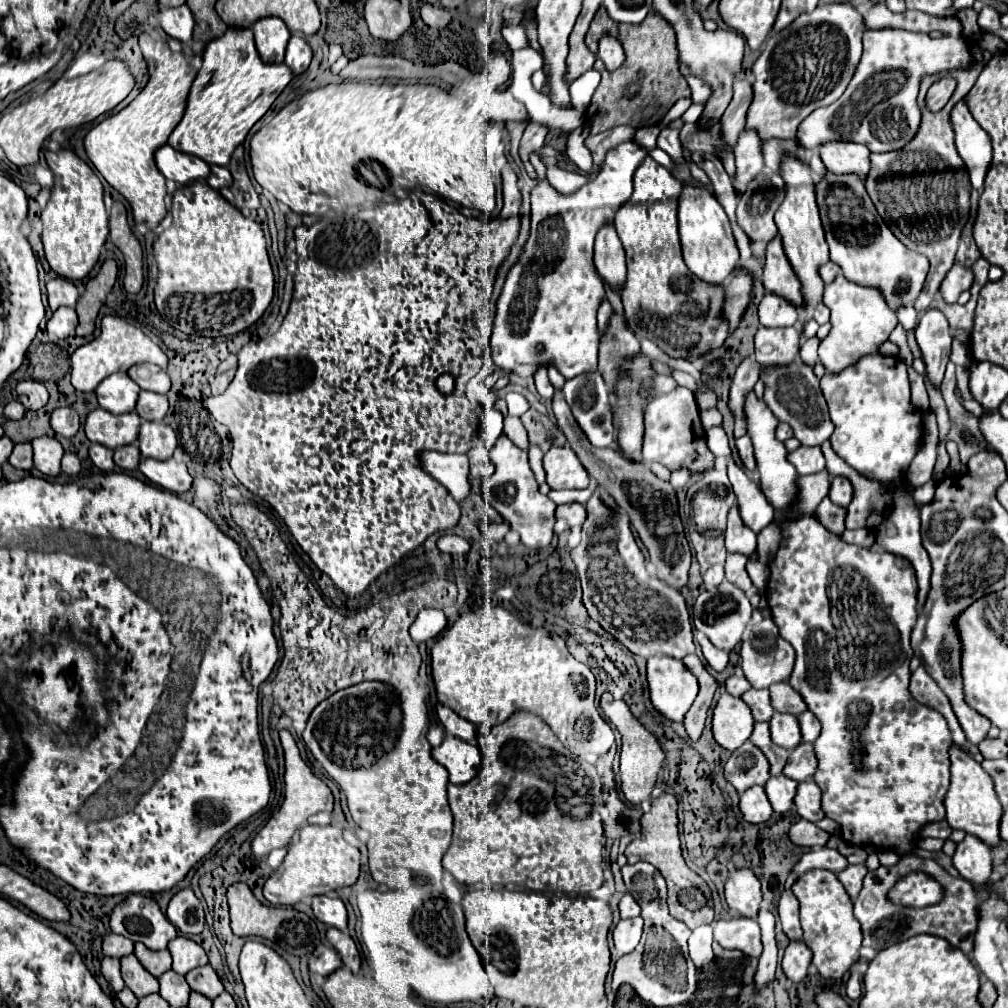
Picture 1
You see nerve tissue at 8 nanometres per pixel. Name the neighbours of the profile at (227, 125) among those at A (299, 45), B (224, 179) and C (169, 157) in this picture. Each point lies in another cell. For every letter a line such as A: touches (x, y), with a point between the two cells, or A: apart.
A: touches (289, 68)
B: touches (218, 165)
C: touches (188, 153)

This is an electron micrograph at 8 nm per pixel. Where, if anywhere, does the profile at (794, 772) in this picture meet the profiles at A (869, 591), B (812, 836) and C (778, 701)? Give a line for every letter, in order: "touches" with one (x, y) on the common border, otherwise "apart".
A: touches (816, 759)
B: apart
C: apart

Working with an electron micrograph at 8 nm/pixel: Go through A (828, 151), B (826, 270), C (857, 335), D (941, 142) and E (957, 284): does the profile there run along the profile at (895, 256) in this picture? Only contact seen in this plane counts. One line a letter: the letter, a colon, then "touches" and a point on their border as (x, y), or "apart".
A: touches (846, 173)
B: touches (836, 265)
C: touches (870, 287)
D: touches (898, 238)
E: apart

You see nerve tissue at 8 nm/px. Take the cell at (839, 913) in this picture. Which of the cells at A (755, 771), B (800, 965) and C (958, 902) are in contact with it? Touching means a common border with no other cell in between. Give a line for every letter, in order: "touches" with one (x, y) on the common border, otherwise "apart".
A: apart
B: touches (809, 948)
C: touches (858, 921)

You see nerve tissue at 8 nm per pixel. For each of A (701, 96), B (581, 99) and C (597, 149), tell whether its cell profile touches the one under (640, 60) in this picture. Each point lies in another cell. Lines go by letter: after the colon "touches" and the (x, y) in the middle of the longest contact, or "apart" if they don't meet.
A: touches (684, 79)
B: touches (596, 87)
C: touches (614, 127)

